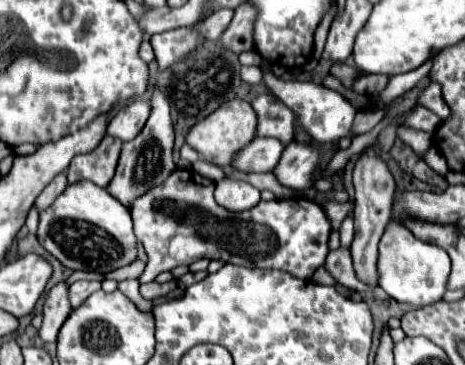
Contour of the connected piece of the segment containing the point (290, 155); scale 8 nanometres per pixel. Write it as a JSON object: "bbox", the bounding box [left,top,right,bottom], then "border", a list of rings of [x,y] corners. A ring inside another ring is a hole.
{"bbox":[273,141,321,191],"border":[[[293,141],[285,147],[279,165],[273,169],[273,175],[283,187],[289,187],[293,191],[307,189],[313,183],[311,173],[317,165],[321,165],[319,145],[301,145]]]}

